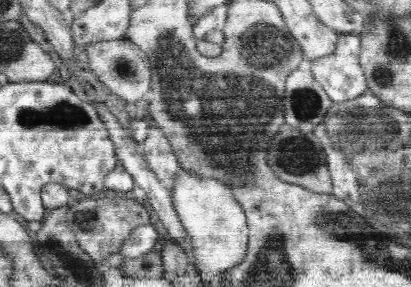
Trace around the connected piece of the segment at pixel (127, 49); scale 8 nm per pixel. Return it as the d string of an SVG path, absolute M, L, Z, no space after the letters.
M126 35L123 38L93 43L85 49L91 69L114 94L129 103L147 98L150 91L151 64L146 53Z

